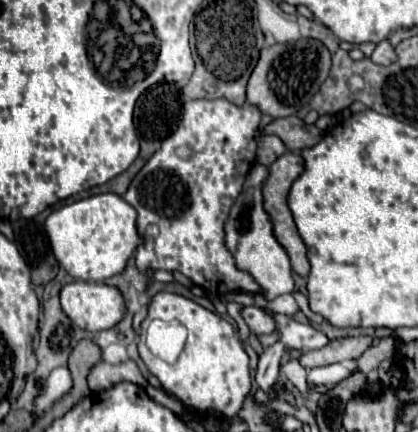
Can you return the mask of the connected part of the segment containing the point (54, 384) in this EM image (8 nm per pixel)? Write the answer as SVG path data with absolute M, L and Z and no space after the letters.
M56 368L56 370L52 370L50 376L48 376L48 380L46 380L46 392L36 400L34 414L40 416L42 410L48 404L52 404L52 402L60 400L62 396L66 396L70 392L70 388L72 388L72 376L70 376L68 368Z

